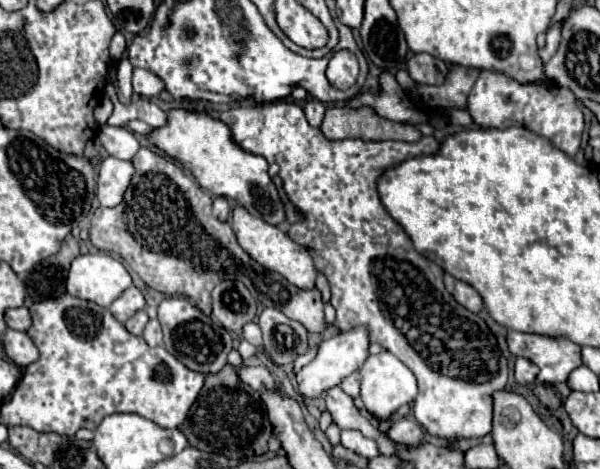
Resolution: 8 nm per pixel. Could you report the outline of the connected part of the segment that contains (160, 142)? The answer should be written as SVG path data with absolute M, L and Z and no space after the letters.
M172 108L166 112L166 116L166 126L154 128L146 134L150 144L164 150L170 158L190 170L198 184L204 190L210 190L214 196L238 200L238 204L242 204L252 216L262 218L268 224L278 226L284 222L284 206L268 176L268 162L258 154L242 150L222 120L216 120L206 112L182 108Z

